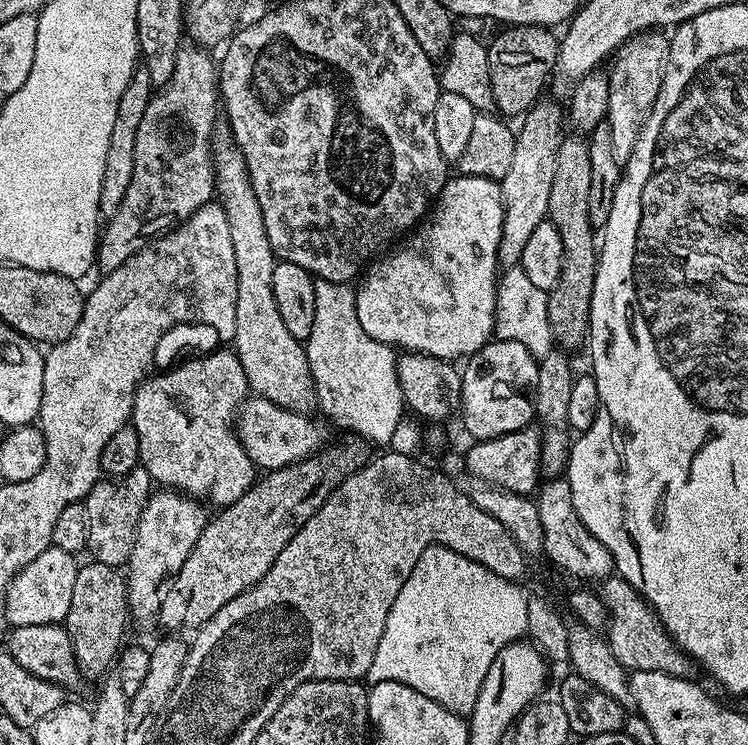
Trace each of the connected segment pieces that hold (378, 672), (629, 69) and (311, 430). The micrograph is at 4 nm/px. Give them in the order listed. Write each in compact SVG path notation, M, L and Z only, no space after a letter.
M437 544L427 548L414 565L410 578L406 578L394 593L394 606L390 606L382 642L378 642L374 662L370 662L367 683L402 682L402 686L426 694L426 698L438 702L438 706L446 710L465 718L471 716L474 702L478 702L478 690L482 690L482 682L486 682L490 666L494 666L494 658L498 658L507 644L517 643L527 633L528 596L520 587L519 583L486 570L486 566L478 562L462 558L462 554L454 550Z
M663 31L633 36L621 44L611 57L606 71L609 78L609 106L606 122L610 126L610 143L614 146L614 162L624 165L630 158L634 142L648 113L652 111L662 86L664 65L668 59L669 37Z
M256 394L240 405L236 414L234 427L240 437L240 445L246 450L252 463L264 470L281 468L296 464L312 453L320 451L324 432L311 415L302 412L291 412L267 400L265 396Z

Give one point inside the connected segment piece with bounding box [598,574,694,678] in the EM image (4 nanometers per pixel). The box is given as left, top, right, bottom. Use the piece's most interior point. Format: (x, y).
(639, 642)

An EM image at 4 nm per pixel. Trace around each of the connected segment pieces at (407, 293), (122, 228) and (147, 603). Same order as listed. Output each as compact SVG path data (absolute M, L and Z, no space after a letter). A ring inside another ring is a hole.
M453 175L444 183L444 189L436 197L426 219L407 233L389 256L381 255L363 273L360 288L355 289L357 316L362 329L379 343L404 352L421 352L449 362L456 362L459 356L473 356L494 336L498 246L503 221L504 203L497 181Z
M192 42L185 43L178 50L178 56L174 58L174 72L170 74L170 82L159 85L152 93L150 106L146 106L146 114L142 114L142 122L138 125L138 135L134 141L134 172L130 174L130 186L126 186L126 194L122 197L122 204L118 206L118 210L114 210L112 216L107 217L106 223L98 236L96 264L101 273L118 270L118 266L122 266L122 262L129 260L139 248L144 247L145 244L156 239L156 237L172 231L177 224L183 224L190 218L190 214L196 212L197 208L201 208L213 199L216 191L216 176L212 173L212 129L218 123L218 117L216 117L216 112L218 116L218 64L215 59L211 60L208 56L211 56L209 49L201 48Z
M156 490L142 510L136 541L126 565L128 610L133 625L156 628L160 619L162 589L186 562L186 554L194 550L194 542L210 519L210 512L201 501L175 490ZM205 508L205 509L204 509Z

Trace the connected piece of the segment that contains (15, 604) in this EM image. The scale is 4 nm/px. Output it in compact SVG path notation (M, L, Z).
M53 547L42 550L42 554L38 554L38 558L34 558L34 562L30 562L10 582L6 594L6 618L9 625L17 628L61 623L70 610L77 567L77 557L71 552Z

